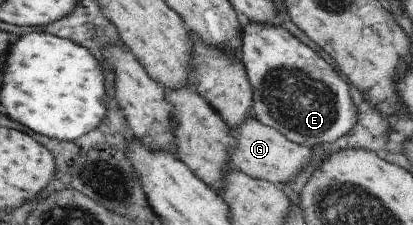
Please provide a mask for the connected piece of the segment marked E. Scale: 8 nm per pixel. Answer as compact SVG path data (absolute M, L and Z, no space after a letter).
M242 20L241 27L238 56L252 89L253 117L263 125L278 131L285 139L308 148L335 141L353 127L356 120L356 105L352 102L348 85L315 51L276 23L262 24Z

